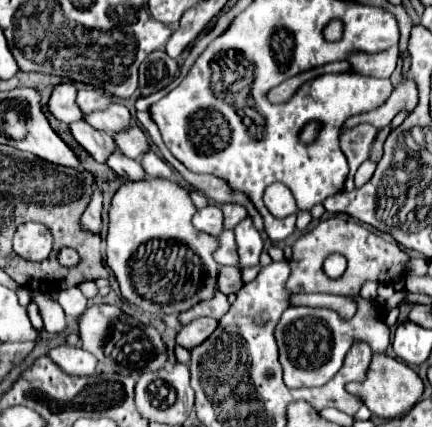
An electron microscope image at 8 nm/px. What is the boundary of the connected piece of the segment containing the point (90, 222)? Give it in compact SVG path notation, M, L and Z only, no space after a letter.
M95 187L95 193L91 197L91 205L85 209L85 213L81 217L81 227L89 233L99 235L99 231L101 231L101 213L103 213L103 195Z

